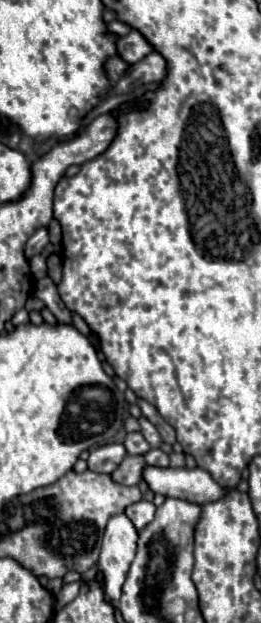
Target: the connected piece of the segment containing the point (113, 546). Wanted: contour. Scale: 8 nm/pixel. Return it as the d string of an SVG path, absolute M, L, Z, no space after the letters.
M113 516L107 524L97 568L103 572L103 584L107 596L117 602L121 596L121 586L125 582L131 560L137 550L137 530L133 522L125 516Z

